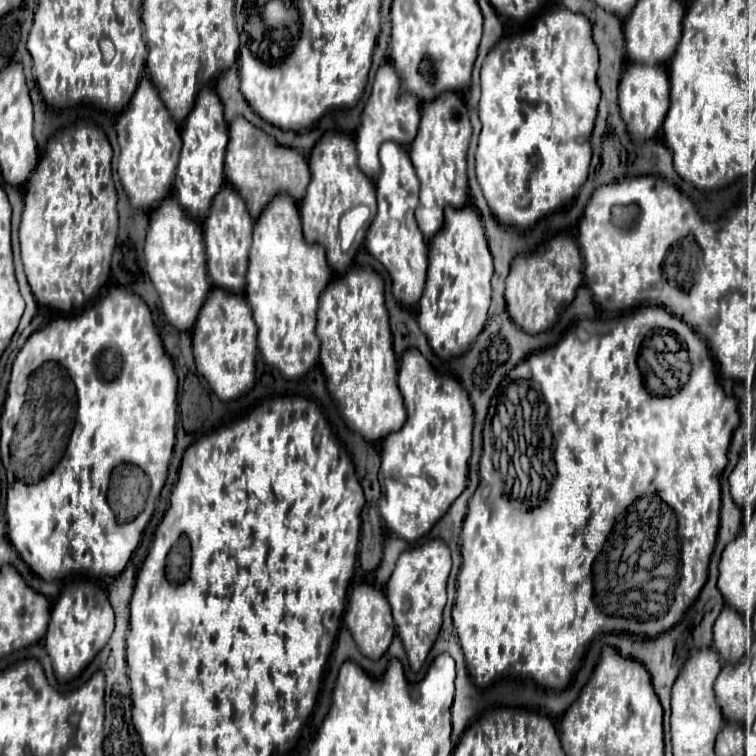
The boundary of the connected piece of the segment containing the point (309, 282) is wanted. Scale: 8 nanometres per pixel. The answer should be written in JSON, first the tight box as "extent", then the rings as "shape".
{"extent":[246,198,332,378],"shape":[[[278,198],[266,206],[266,214],[254,222],[254,242],[248,264],[246,300],[258,324],[258,350],[266,364],[278,368],[284,378],[304,376],[316,362],[320,342],[314,332],[322,290],[332,280],[322,246],[306,246],[300,214],[290,198]]]}

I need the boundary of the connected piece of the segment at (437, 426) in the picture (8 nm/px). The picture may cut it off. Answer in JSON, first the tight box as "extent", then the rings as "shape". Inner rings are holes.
{"extent":[378,350,474,542],"shape":[[[406,350],[400,362],[398,386],[404,398],[404,406],[408,412],[408,420],[402,430],[390,434],[382,442],[382,466],[380,466],[380,480],[382,480],[382,496],[378,504],[378,512],[384,520],[384,526],[390,534],[414,542],[448,512],[452,502],[462,494],[468,480],[468,460],[472,454],[472,424],[474,412],[470,400],[466,398],[466,390],[448,378],[434,372],[428,360],[418,350]]]}

